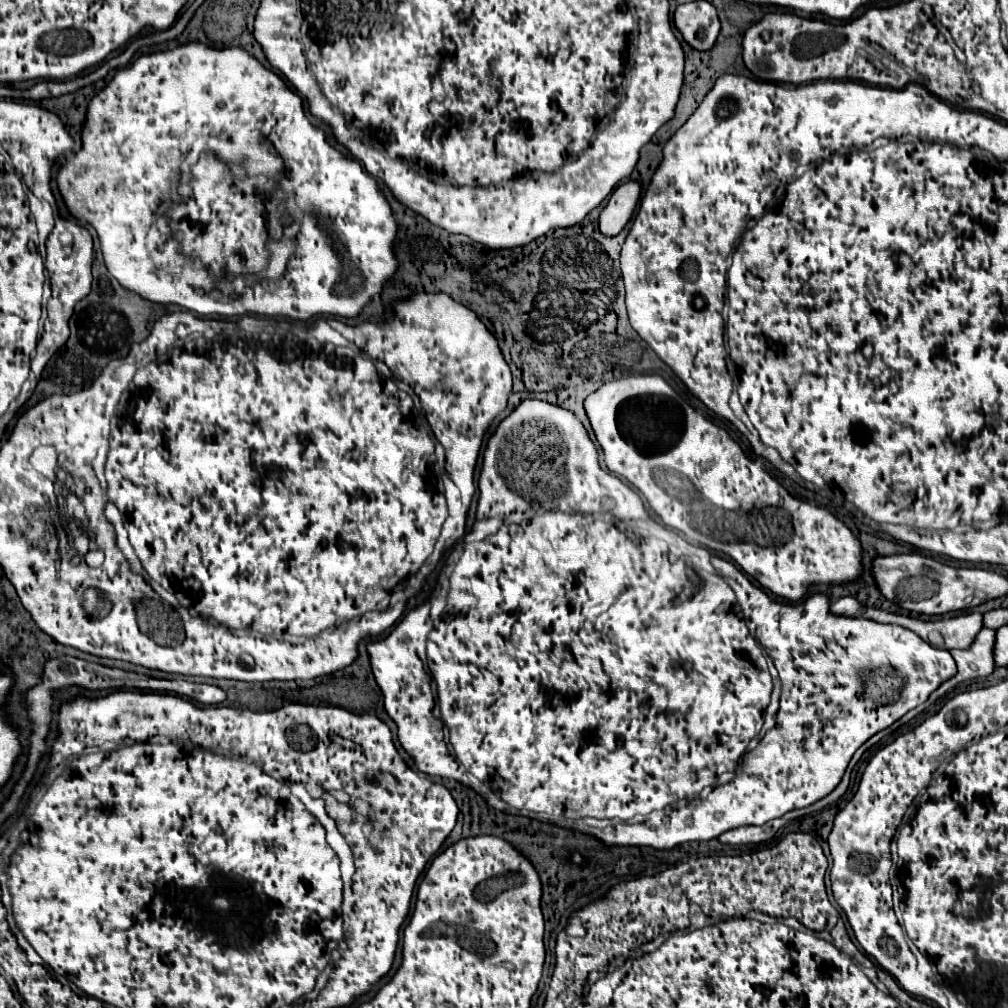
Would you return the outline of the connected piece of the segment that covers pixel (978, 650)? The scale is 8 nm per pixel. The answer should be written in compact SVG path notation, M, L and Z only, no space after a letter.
M980 629L980 633L976 635L974 643L968 649L950 653L958 665L958 673L948 683L944 683L936 693L932 693L932 701L936 701L940 695L944 695L946 691L950 691L952 687L956 687L958 683L962 683L966 679L990 675L994 671L992 649L994 649L994 631Z

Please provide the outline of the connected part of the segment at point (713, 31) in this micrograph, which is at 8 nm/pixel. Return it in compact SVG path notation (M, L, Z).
M696 1L678 5L674 13L674 25L682 33L684 41L694 51L710 51L720 33L720 21L716 9L708 1Z

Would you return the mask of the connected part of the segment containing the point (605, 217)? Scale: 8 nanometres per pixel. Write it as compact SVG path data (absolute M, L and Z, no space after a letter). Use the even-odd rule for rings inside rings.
M636 181L622 183L612 193L608 205L600 211L600 219L598 219L600 233L604 237L618 235L624 229L624 225L630 221L638 199L640 199L640 183Z

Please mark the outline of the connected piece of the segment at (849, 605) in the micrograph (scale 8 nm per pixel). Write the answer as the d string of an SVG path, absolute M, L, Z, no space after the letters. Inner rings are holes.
M840 597L836 603L832 603L832 613L836 615L846 615L846 617L856 617L858 607L854 597Z

